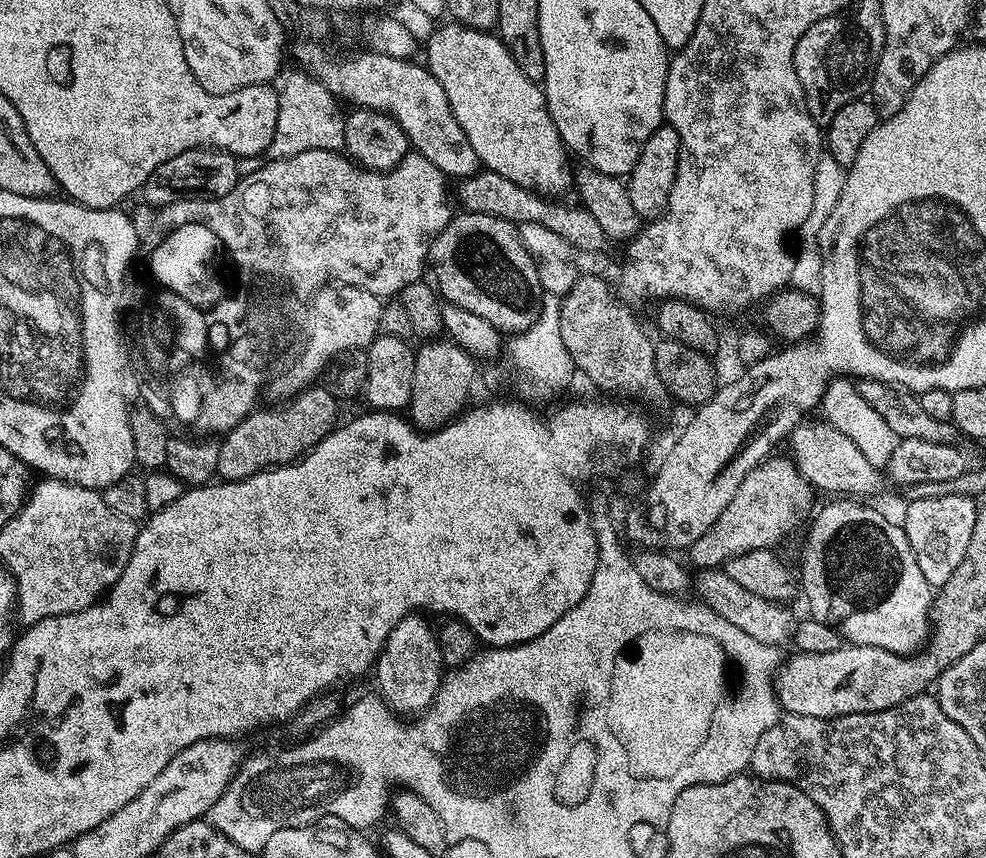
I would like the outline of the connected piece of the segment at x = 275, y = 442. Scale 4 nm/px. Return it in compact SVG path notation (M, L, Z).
M313 386L311 388L305 388L303 392L300 392L296 396L291 397L283 405L284 408L281 412L260 412L261 410L254 410L249 414L245 420L242 422L238 422L238 426L234 426L229 430L228 433L219 441L220 449L218 450L218 466L216 467L216 476L219 477L221 481L226 480L245 480L246 478L250 478L254 474L258 474L259 472L267 472L269 468L275 468L277 466L283 466L286 464L291 464L297 458L304 455L305 452L311 452L312 447L315 446L318 442L322 442L324 439L331 434L333 428L337 427L338 419L336 420L336 415L339 414L340 408L338 405L337 397L333 396L331 391L327 387L324 386Z

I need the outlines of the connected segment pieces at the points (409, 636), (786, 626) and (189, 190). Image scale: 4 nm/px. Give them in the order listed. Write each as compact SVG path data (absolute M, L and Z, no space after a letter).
M409 614L404 616L399 622L398 626L394 626L394 630L390 630L390 634L386 638L384 643L384 649L380 651L380 655L376 657L376 663L374 665L374 673L376 672L376 684L380 689L378 689L379 695L382 697L385 704L388 705L394 712L398 714L408 714L404 712L412 712L411 714L419 714L432 703L432 700L436 696L437 690L440 689L440 682L442 679L442 661L440 658L440 641L438 639L437 633L434 631L434 628L431 628L426 621L423 620L423 615L420 614Z
M702 568L695 574L697 576L694 576L694 588L696 584L696 592L700 595L697 596L699 603L714 610L714 614L726 618L726 622L734 622L738 630L750 634L750 638L755 638L758 642L777 646L784 646L787 640L789 643L794 632L794 619L792 620L791 614L784 609L787 607L783 603L767 600L762 598L762 594L745 590L740 583L734 582L734 578L730 578L728 571L720 568Z
M195 148L186 150L186 154L178 154L145 182L142 189L143 203L155 206L157 209L167 209L168 205L176 204L180 200L217 200L230 190L234 190L237 180L240 179L241 173L236 169L237 157L231 156L228 152L221 152L219 148Z

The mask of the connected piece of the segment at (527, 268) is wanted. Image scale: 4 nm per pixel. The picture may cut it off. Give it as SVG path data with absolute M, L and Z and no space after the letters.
M461 213L453 215L432 243L430 272L436 275L439 295L449 304L486 318L501 334L530 330L540 316L542 289L536 261L520 241L519 227L490 214Z

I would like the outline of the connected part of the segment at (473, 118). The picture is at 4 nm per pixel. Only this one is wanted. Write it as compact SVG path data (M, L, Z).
M448 22L444 29L441 27L429 37L426 47L426 67L434 78L438 78L438 82L442 82L442 90L446 90L446 98L454 110L454 118L458 118L458 126L462 126L470 146L474 146L474 154L478 154L481 165L487 171L502 174L502 178L510 178L510 182L518 182L518 186L535 190L544 198L573 183L574 168L568 165L570 153L558 134L558 126L554 126L554 118L548 112L543 87L518 70L518 62L510 58L499 35L491 31L476 32L473 28Z

